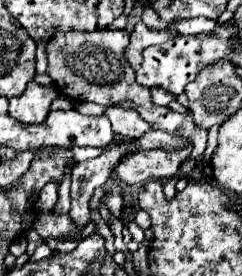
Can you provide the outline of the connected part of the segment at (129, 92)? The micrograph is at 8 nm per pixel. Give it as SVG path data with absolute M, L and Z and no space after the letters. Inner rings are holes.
M94 30L94 32L58 32L52 40L48 40L46 54L48 54L48 68L46 74L52 78L56 84L56 90L66 90L60 92L62 96L76 100L76 102L94 102L102 106L112 106L120 102L132 102L134 110L150 124L154 130L163 130L176 136L192 139L193 151L190 158L180 169L180 174L175 178L170 178L164 184L164 194L168 201L176 195L176 183L184 177L194 167L195 159L200 156L207 144L207 131L196 126L192 120L192 112L188 110L186 114L174 112L168 106L154 106L150 98L150 90L144 86L138 86L134 78L134 70L128 64L124 56L124 48L128 46L130 34L126 30Z

